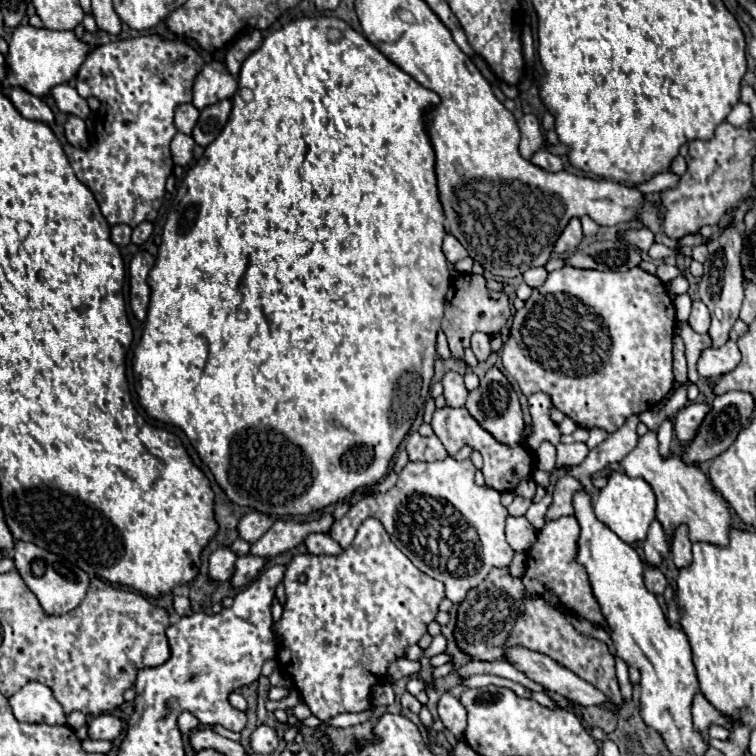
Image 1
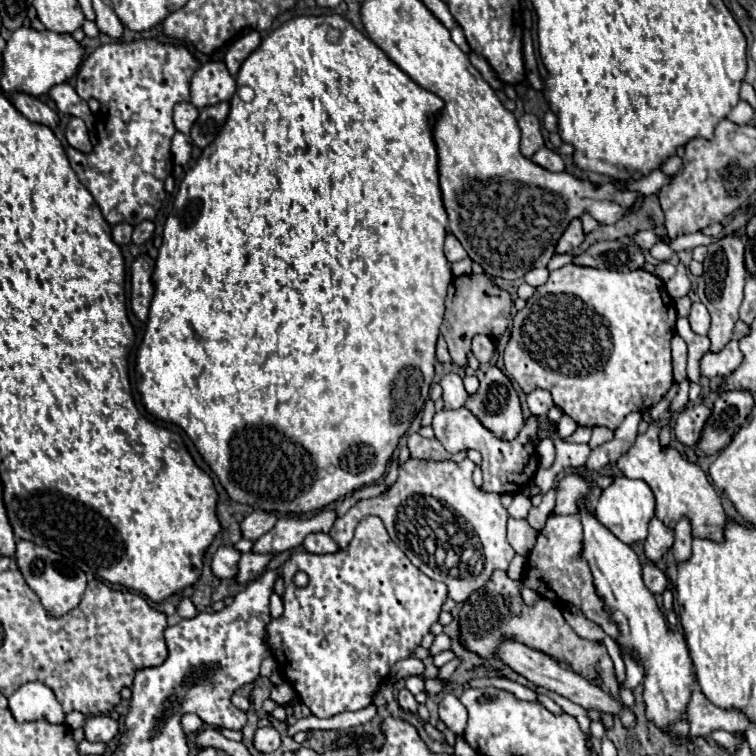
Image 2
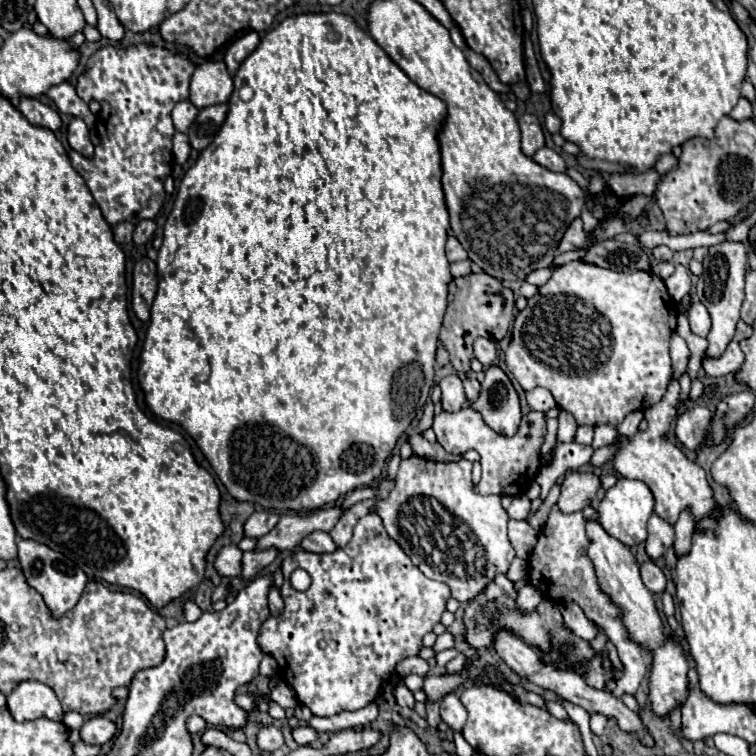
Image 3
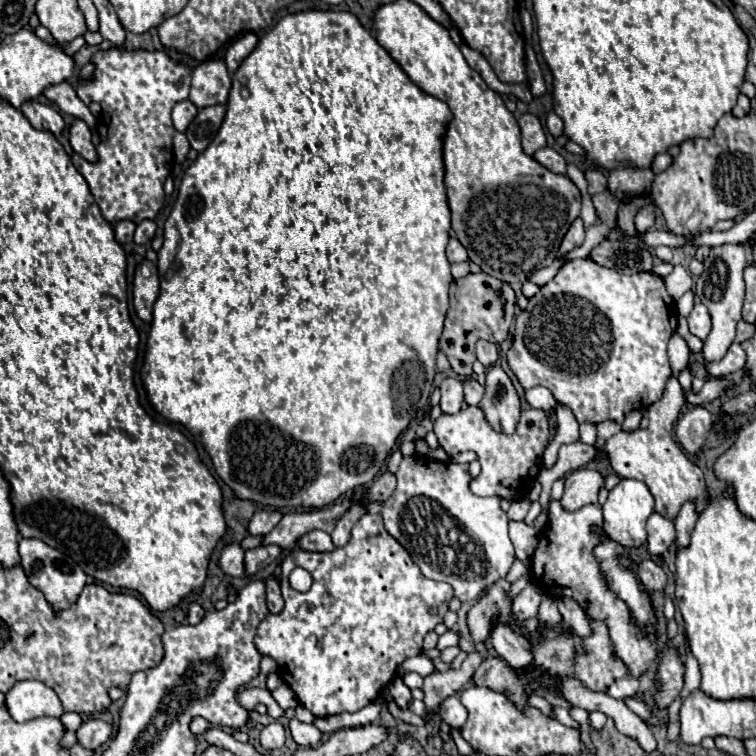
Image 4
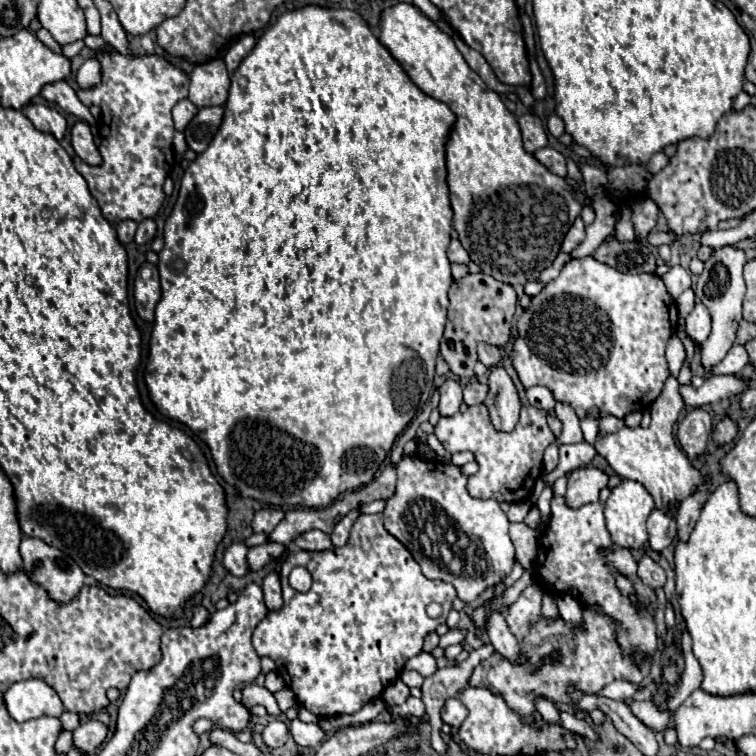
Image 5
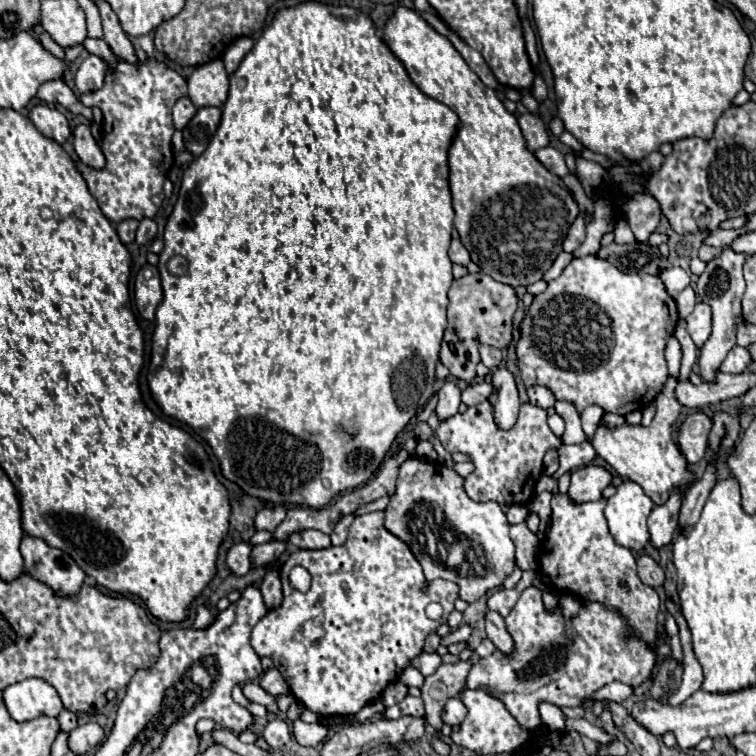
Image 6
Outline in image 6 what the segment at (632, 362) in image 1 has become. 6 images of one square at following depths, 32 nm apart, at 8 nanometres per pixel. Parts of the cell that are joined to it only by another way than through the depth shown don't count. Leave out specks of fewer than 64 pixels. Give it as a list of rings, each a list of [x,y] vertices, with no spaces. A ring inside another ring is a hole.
[[[596,254],[574,258],[564,272],[548,284],[546,292],[534,298],[522,320],[520,342],[516,344],[522,380],[526,386],[540,384],[550,388],[558,400],[572,402],[580,412],[592,404],[602,406],[604,412],[616,414],[640,410],[656,398],[668,378],[664,346],[674,334],[676,320],[676,302],[668,296],[660,276],[624,274]],[[592,322],[598,324],[598,332],[592,330]],[[604,324],[608,324],[610,336],[602,334]]]

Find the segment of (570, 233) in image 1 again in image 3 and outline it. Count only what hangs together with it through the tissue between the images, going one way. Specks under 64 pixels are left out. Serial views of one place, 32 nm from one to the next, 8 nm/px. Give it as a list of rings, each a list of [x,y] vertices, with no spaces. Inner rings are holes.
[[[576,218],[576,220],[568,226],[568,232],[564,234],[564,238],[560,240],[558,252],[568,252],[568,250],[574,250],[574,248],[580,248],[584,242],[586,242],[586,232],[584,232],[584,228],[582,228],[582,220]]]

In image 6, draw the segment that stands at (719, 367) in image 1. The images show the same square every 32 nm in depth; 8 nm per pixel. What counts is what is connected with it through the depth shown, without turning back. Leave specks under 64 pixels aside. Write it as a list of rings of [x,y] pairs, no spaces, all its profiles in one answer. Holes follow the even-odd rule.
[[[732,348],[732,352],[726,356],[724,364],[720,366],[720,372],[732,372],[732,374],[738,374],[738,372],[744,372],[748,368],[748,364],[752,362],[752,356],[746,348]]]

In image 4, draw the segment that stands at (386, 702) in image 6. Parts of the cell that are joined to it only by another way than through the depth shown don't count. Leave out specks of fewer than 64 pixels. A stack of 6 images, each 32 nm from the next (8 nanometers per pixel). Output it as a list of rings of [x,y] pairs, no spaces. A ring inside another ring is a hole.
[[[396,676],[390,684],[388,684],[388,696],[398,704],[398,706],[406,706],[412,700],[410,688],[402,682],[400,676]]]

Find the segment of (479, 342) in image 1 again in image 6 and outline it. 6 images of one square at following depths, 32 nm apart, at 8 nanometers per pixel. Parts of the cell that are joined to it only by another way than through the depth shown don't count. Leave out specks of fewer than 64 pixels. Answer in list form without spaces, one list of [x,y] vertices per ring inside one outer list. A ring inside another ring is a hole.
[[[480,346],[480,358],[482,358],[482,362],[490,368],[490,370],[494,370],[494,368],[498,368],[500,364],[502,364],[502,350],[498,350],[498,348],[492,348],[492,346]]]

